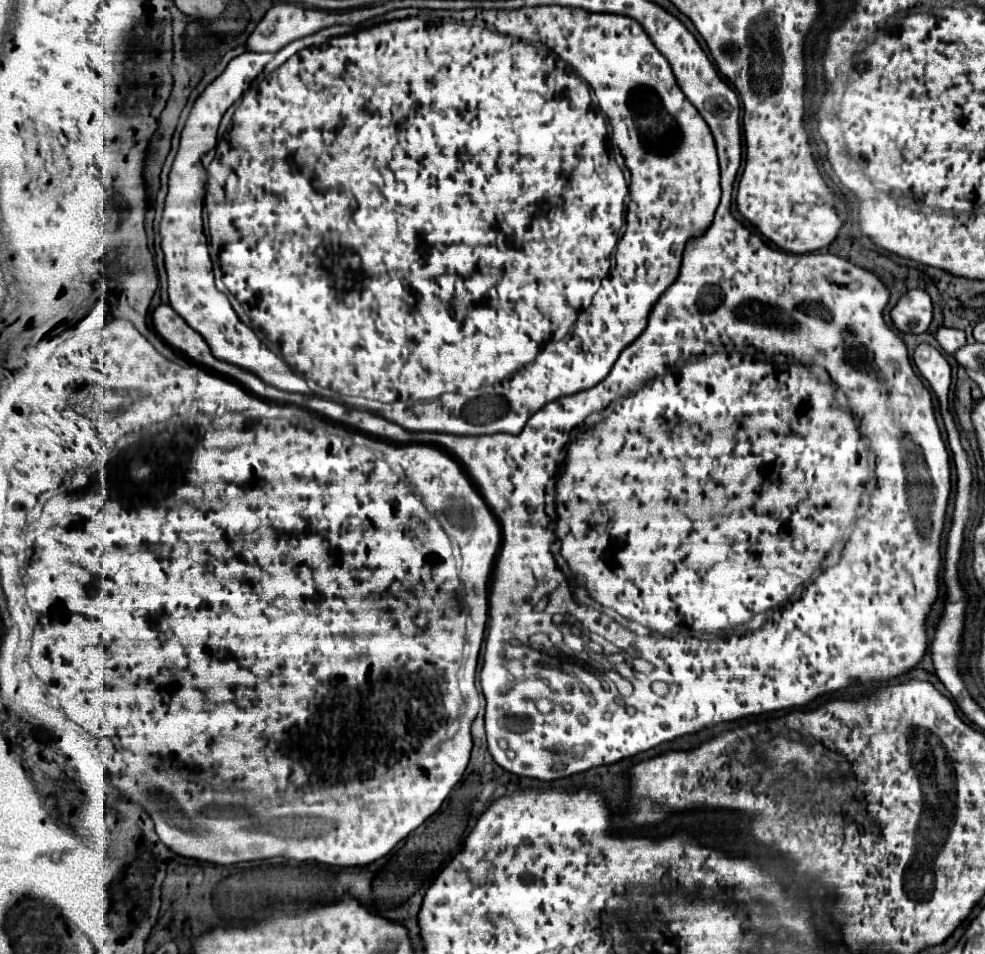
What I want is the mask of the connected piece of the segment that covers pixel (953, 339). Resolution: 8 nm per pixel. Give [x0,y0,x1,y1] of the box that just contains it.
[935,327,965,353]

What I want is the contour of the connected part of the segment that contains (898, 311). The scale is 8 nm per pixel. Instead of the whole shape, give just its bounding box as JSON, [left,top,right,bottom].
[891,291,933,333]

